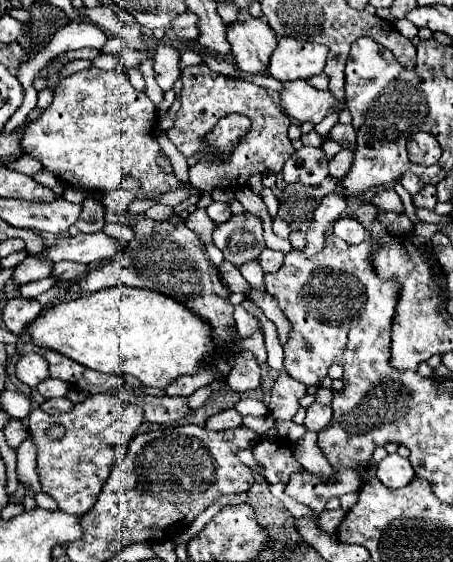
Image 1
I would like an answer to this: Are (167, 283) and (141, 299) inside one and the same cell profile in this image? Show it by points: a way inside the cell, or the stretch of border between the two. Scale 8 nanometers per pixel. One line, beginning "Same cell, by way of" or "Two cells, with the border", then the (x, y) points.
Two cells, with the border (103, 289), (121, 285), (156, 290), (165, 294), (165, 296), (174, 298), (177, 302), (184, 304), (188, 309), (195, 312)

